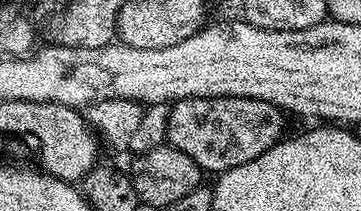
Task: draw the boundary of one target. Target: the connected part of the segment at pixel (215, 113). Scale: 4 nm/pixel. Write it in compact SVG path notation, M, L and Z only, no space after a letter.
M187 97L169 111L167 144L186 151L205 174L219 175L250 159L258 159L285 136L285 114L262 99L245 97Z

